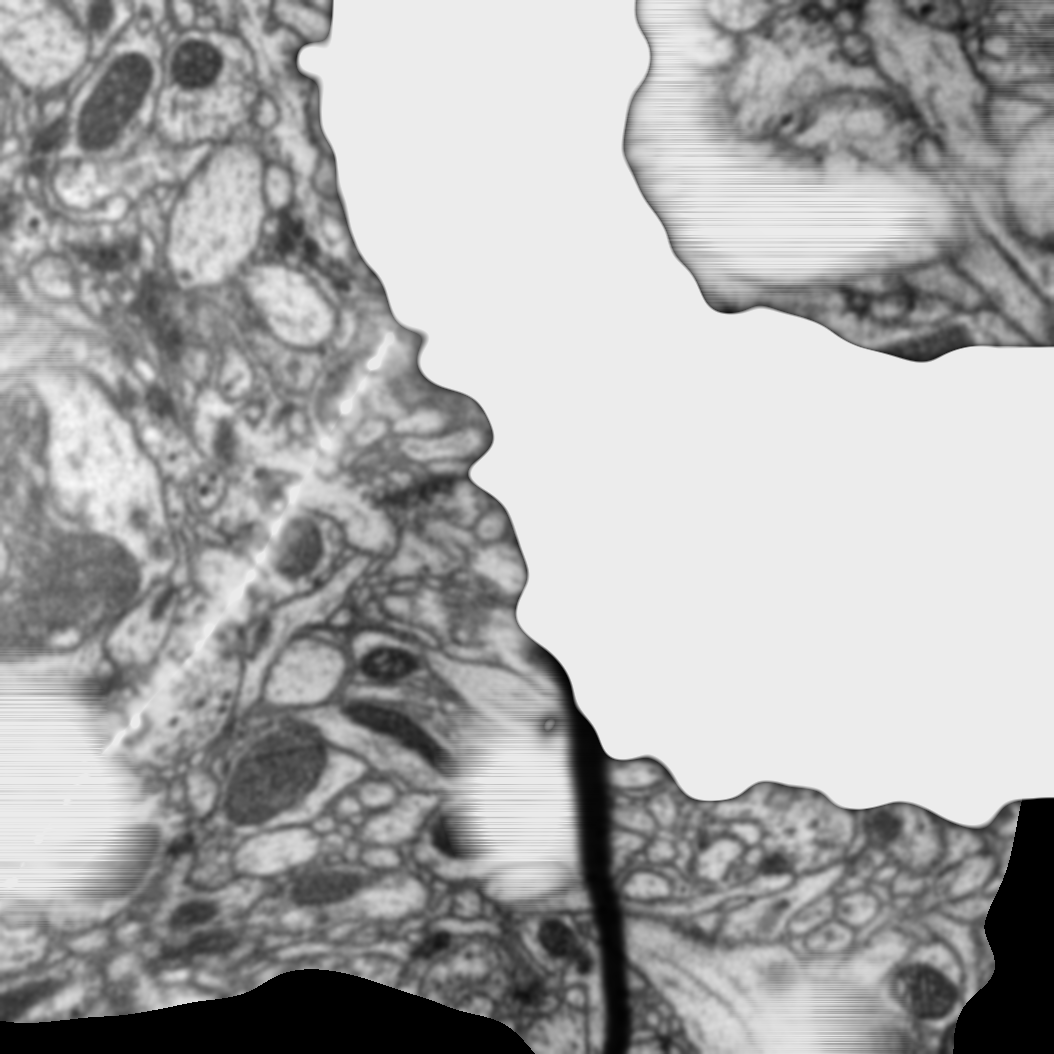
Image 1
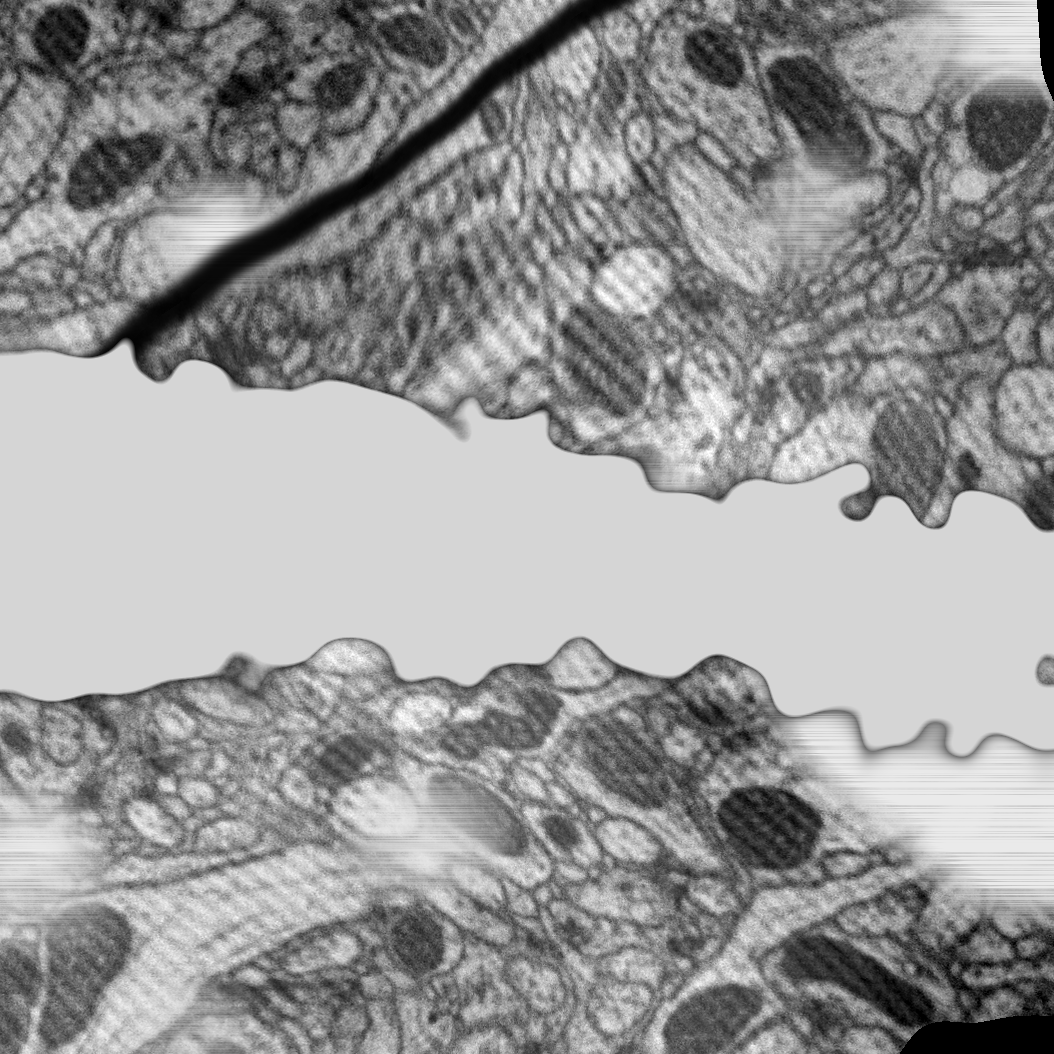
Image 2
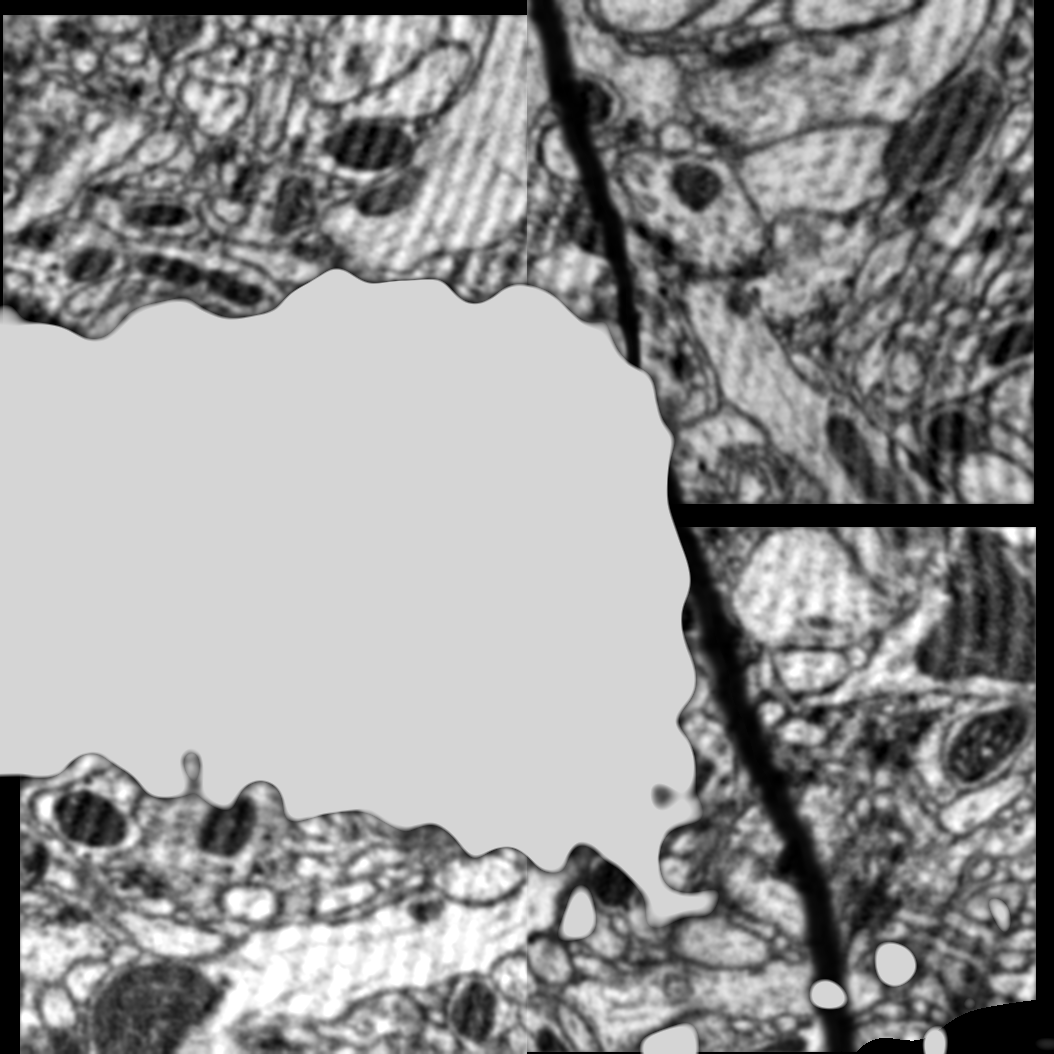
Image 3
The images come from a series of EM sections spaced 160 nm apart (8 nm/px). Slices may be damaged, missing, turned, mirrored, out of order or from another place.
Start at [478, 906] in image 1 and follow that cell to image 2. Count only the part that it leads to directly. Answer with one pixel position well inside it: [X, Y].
[523, 904]

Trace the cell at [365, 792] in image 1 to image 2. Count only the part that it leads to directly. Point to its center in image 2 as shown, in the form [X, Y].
[524, 784]

